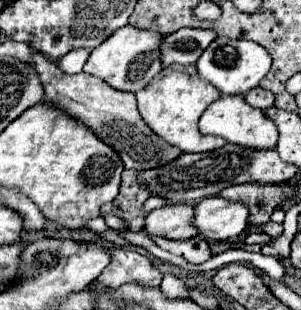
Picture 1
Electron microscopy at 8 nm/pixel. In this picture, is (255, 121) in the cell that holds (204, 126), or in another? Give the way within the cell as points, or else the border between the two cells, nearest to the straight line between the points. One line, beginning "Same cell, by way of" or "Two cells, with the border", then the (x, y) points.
Same cell, by way of (244, 127)

